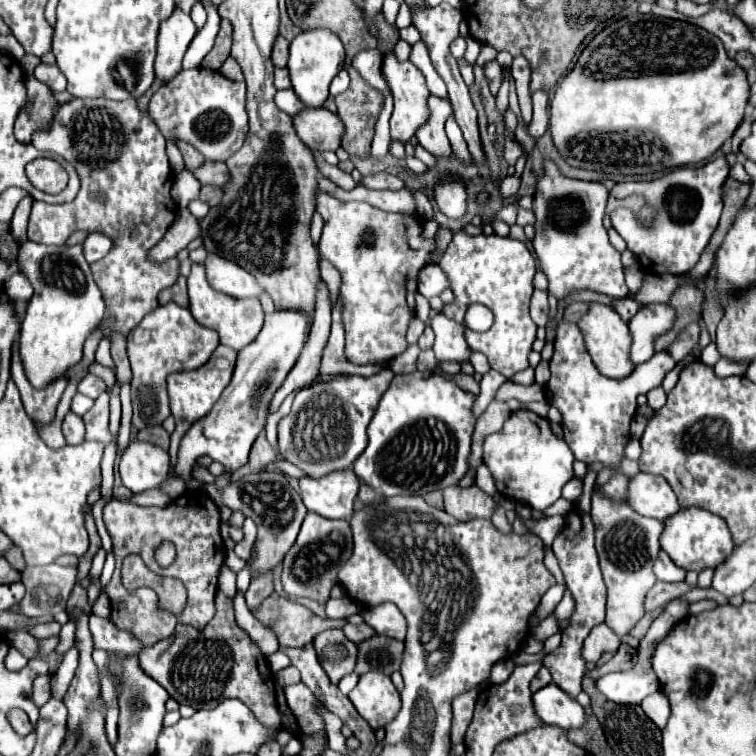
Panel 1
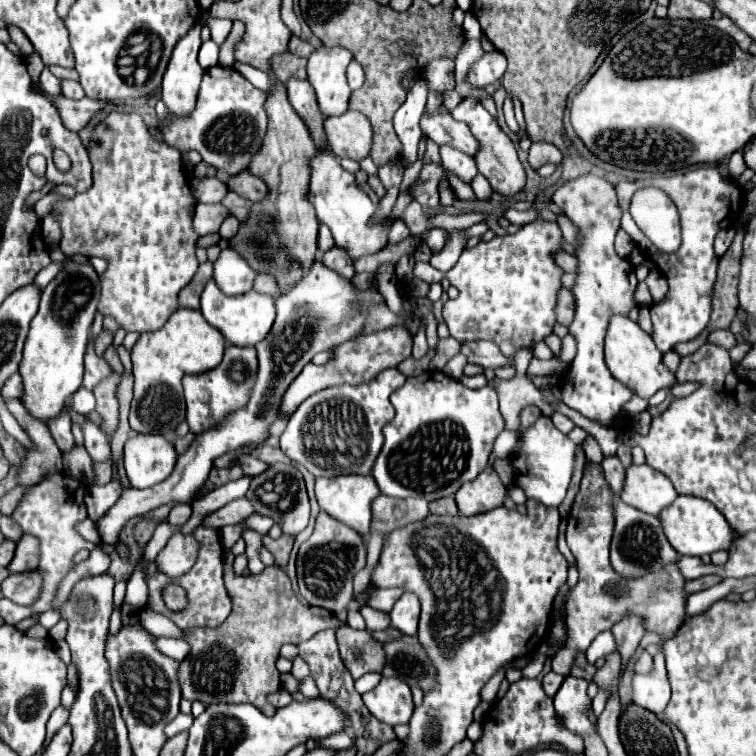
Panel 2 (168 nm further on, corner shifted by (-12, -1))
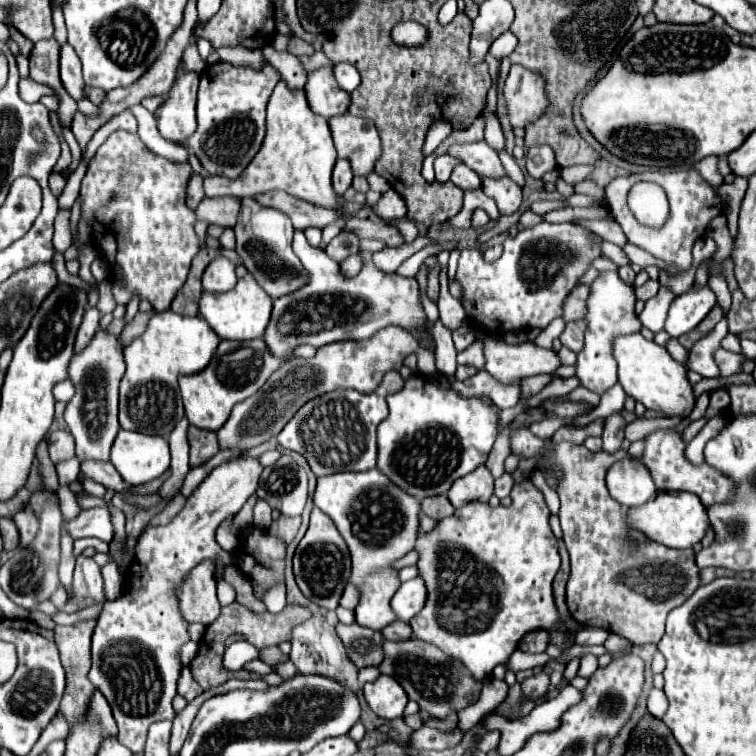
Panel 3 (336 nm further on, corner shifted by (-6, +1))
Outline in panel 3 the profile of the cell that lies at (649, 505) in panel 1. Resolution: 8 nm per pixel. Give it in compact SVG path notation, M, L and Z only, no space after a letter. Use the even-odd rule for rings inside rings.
M622 459L614 463L606 473L606 485L612 499L626 507L644 505L658 493L650 471L636 459Z

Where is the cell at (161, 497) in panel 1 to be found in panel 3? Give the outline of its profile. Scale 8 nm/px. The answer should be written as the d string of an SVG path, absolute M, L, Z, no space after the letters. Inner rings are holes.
M238 455L232 457L230 461L218 465L188 497L184 509L174 517L172 523L164 527L150 527L146 529L138 543L136 543L136 553L134 561L130 563L128 571L124 575L132 575L126 579L124 593L116 601L106 601L98 625L92 635L92 669L90 669L90 681L94 687L106 697L106 701L112 707L114 719L118 723L118 741L128 747L132 753L142 753L148 727L154 721L164 721L164 719L174 719L174 709L172 709L172 697L176 695L176 681L180 677L180 647L190 641L188 635L188 621L182 617L180 607L178 607L178 597L176 589L184 583L184 577L200 563L200 561L222 561L226 559L226 565L230 565L230 553L224 551L216 539L214 531L216 527L228 517L234 515L242 509L246 499L256 491L258 487L258 477L262 473L264 465L256 457L248 455Z

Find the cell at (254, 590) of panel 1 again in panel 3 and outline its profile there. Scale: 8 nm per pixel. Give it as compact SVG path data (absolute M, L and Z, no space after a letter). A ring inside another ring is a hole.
M280 515L276 521L272 521L268 531L270 531L270 535L280 537L286 543L290 543L296 537L296 533L298 533L300 523L302 523L302 517L282 517Z

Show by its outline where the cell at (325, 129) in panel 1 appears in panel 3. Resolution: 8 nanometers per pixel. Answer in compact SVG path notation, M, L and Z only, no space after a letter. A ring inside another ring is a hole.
M344 113L330 119L330 131L338 157L350 161L354 175L366 177L374 171L374 163L382 155L382 145L370 119Z

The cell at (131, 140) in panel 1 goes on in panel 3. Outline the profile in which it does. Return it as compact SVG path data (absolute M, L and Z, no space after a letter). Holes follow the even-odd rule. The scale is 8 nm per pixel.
M122 129L114 131L114 133L98 147L98 153L90 159L86 177L82 179L82 191L80 191L80 195L82 195L82 199L84 199L82 211L84 211L84 215L86 215L86 217L90 219L90 223L92 223L92 229L94 229L94 243L96 243L96 245L100 247L100 251L106 255L106 259L110 261L110 265L116 263L116 269L112 269L112 283L114 283L114 297L116 297L118 303L126 305L126 303L132 299L132 295L138 293L140 299L146 297L146 299L152 303L152 307L154 307L156 311L166 311L166 309L170 307L174 295L178 293L178 289L184 285L186 275L188 275L188 269L190 269L190 261L192 261L192 257L200 251L200 239L198 239L198 235L194 233L194 221L196 221L196 217L194 217L194 211L190 211L190 209L186 207L186 185L188 185L188 181L190 181L190 175L192 175L192 167L190 167L188 161L186 161L186 163L174 163L174 161L168 161L168 159L164 159L164 157L158 157L158 155L154 155L154 153L140 141L138 135L126 133L126 131L122 131ZM120 275L124 275L124 285L118 285L118 283L116 283Z

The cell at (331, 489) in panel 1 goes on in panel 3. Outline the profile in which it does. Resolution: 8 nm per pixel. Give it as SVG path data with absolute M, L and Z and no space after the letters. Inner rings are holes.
M370 469L362 473L334 473L320 477L314 491L314 505L334 521L350 549L350 583L360 591L360 603L354 609L356 623L374 631L394 623L396 617L390 599L398 591L400 579L398 569L394 569L392 563L402 559L416 545L420 533L418 499L402 493L402 489L398 489L380 469Z

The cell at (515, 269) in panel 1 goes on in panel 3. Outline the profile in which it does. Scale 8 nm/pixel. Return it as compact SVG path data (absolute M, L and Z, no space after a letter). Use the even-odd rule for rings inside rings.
M542 221L540 225L534 225L534 227L528 227L528 229L520 231L514 239L508 237L508 239L504 241L504 253L502 253L502 257L500 257L498 261L494 261L494 263L484 263L482 255L480 255L476 249L464 249L464 251L460 253L458 273L456 273L458 279L460 279L460 283L462 283L462 289L464 289L464 293L462 293L462 305L464 305L466 313L468 313L468 317L474 319L488 335L494 335L494 337L504 337L508 331L524 331L524 329L534 329L534 327L544 329L552 319L562 317L562 301L566 301L566 297L570 295L570 289L574 289L574 287L580 283L580 277L588 271L590 263L592 263L594 259L602 257L600 245L602 245L602 239L600 239L596 233L592 233L592 231L588 231L586 227L582 227L582 225L576 225L576 223L546 223L546 221Z

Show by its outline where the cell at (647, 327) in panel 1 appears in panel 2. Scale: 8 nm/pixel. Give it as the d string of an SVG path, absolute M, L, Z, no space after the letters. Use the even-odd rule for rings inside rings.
M698 167L668 179L650 179L650 181L622 181L616 185L620 207L624 209L622 217L622 229L634 239L634 243L646 253L646 257L666 275L668 279L668 293L666 297L650 307L652 315L652 339L656 347L662 353L668 353L676 343L694 339L708 323L710 319L710 293L712 285L716 281L716 269L720 257L714 251L714 239L720 229L730 227L738 215L740 215L740 201L742 201L742 189L736 181L722 177L718 167ZM654 185L658 189L664 189L664 193L676 203L680 213L680 225L682 225L682 245L674 253L656 251L652 243L644 237L644 233L638 229L632 217L628 217L628 201L638 191L638 187Z

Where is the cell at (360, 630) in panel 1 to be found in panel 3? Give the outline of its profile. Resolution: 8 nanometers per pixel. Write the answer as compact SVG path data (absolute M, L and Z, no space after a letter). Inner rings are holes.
M394 621L392 625L388 625L388 627L382 629L382 635L388 641L404 641L404 639L410 639L412 637L412 629L404 621Z

